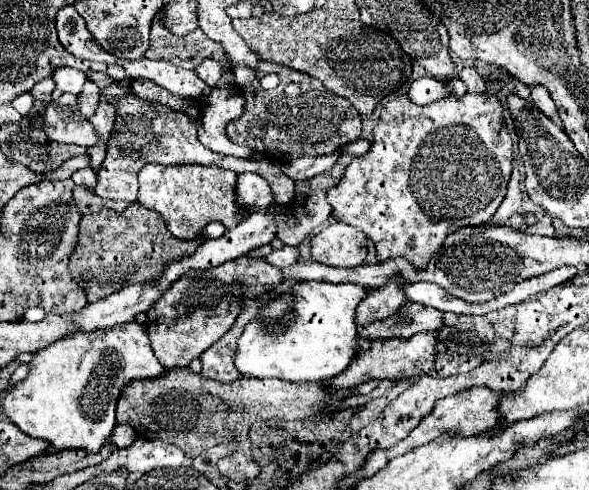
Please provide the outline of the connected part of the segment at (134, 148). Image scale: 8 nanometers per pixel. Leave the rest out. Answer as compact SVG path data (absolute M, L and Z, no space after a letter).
M126 94L110 102L116 108L114 128L108 138L108 152L106 160L98 170L98 184L94 192L100 198L108 200L126 200L134 202L138 196L138 172L154 162L164 166L186 166L186 164L200 164L200 166L218 166L224 170L242 172L258 172L264 176L274 192L274 198L280 204L290 204L294 198L294 180L288 178L278 164L272 160L248 160L248 158L234 158L224 154L214 154L196 136L196 122L188 118L184 112L174 112L168 106L162 106L152 100L144 100L138 94Z

